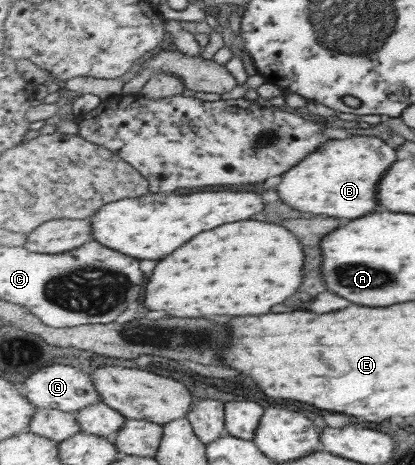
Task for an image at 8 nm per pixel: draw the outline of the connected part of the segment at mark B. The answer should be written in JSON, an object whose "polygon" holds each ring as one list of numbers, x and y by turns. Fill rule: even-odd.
{"polygon":[[381,137,328,140,318,148,318,153,310,153,310,157,302,160,302,165,294,165,290,173,283,174,284,179,276,191,286,205,298,211,358,219,376,211,376,185,397,159,396,148,390,147]]}

